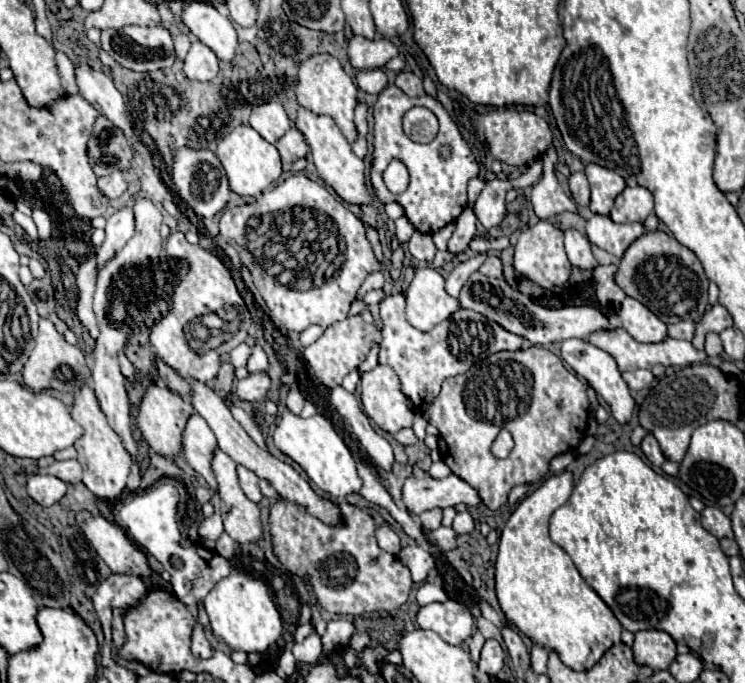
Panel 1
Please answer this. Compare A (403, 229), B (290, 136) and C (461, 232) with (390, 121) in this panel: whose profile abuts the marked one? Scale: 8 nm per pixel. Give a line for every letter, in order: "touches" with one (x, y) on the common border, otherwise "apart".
A: touches (410, 222)
B: apart
C: touches (460, 214)

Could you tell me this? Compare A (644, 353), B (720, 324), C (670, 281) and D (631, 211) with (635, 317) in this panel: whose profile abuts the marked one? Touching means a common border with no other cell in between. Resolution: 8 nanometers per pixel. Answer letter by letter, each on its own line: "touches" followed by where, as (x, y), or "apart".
A: touches (641, 341)
B: apart
C: touches (648, 309)
D: apart

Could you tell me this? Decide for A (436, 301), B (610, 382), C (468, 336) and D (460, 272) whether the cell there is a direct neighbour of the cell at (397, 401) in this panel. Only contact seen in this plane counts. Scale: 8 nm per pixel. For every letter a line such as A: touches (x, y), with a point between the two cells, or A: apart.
A: apart
B: apart
C: touches (400, 384)
D: apart

